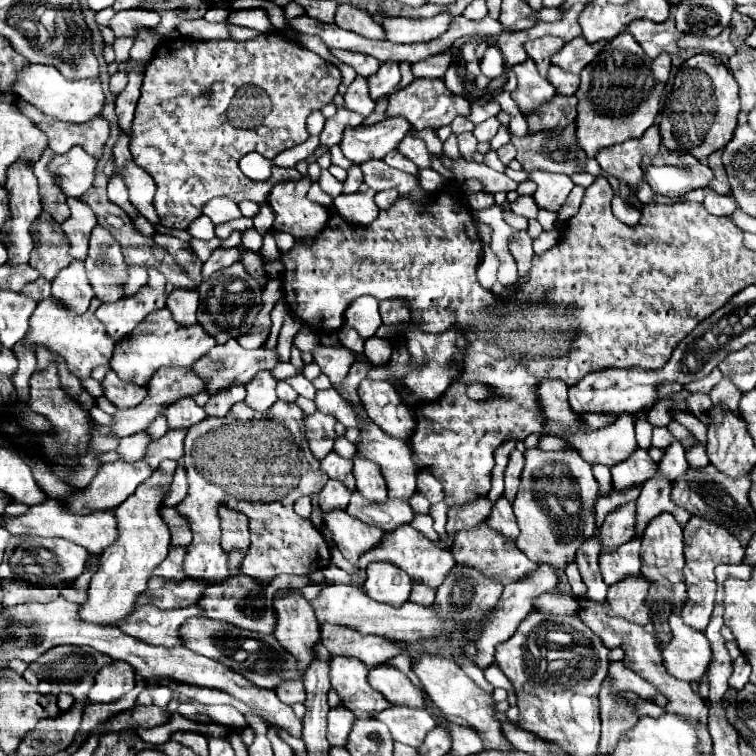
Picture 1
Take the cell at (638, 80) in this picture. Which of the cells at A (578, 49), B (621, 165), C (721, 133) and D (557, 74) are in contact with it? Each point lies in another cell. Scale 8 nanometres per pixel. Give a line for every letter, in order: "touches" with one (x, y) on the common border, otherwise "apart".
A: touches (593, 59)
B: touches (626, 140)
C: touches (660, 110)
D: touches (577, 85)

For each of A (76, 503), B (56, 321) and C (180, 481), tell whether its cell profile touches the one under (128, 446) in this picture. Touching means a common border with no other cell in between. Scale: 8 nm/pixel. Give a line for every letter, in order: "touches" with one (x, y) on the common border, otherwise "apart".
A: touches (131, 460)
B: apart
C: apart

